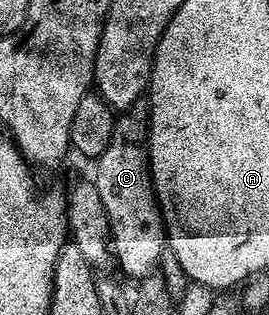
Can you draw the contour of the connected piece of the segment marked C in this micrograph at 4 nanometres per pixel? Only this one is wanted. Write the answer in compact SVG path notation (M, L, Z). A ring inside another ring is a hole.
M123 111L116 116L113 139L94 162L93 180L101 204L105 206L111 232L111 251L114 264L123 268L127 277L146 279L155 269L168 248L167 230L163 224L163 211L151 183L149 156L149 117L146 112Z

